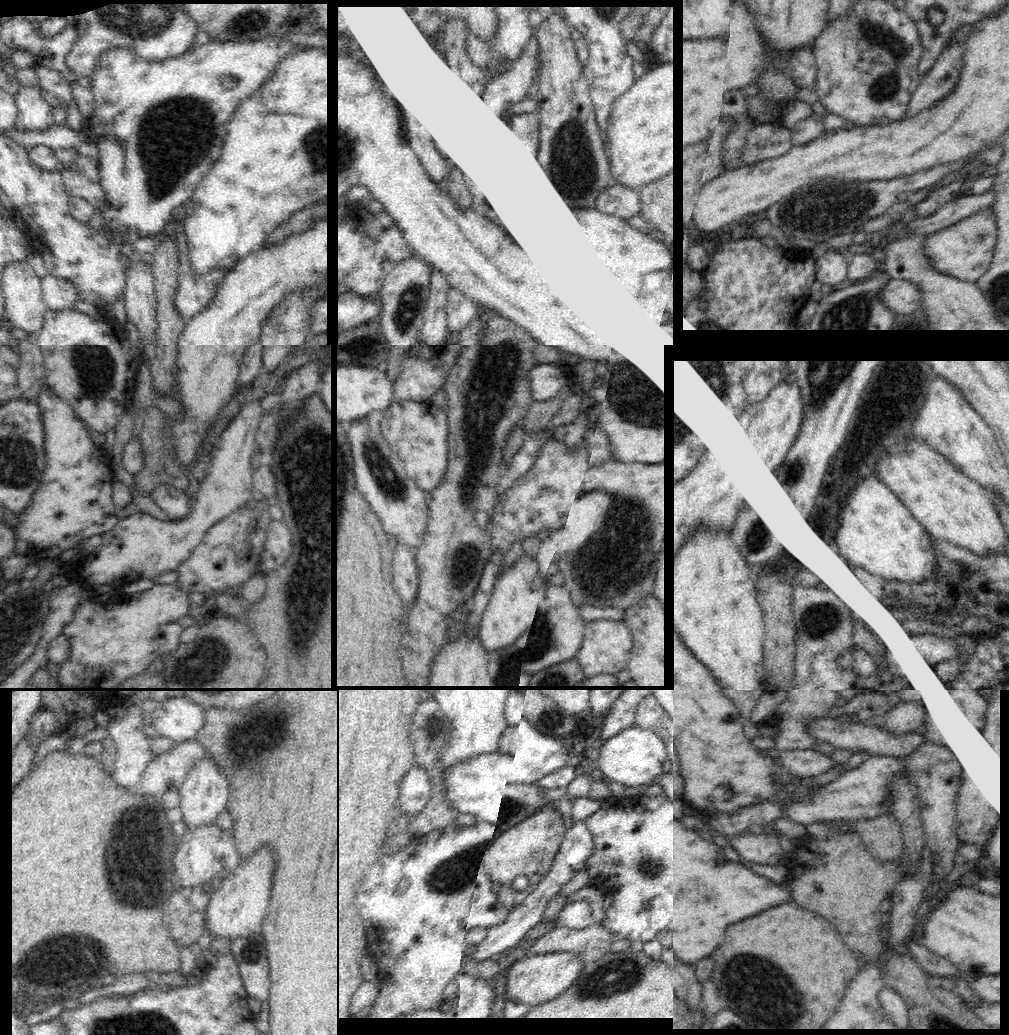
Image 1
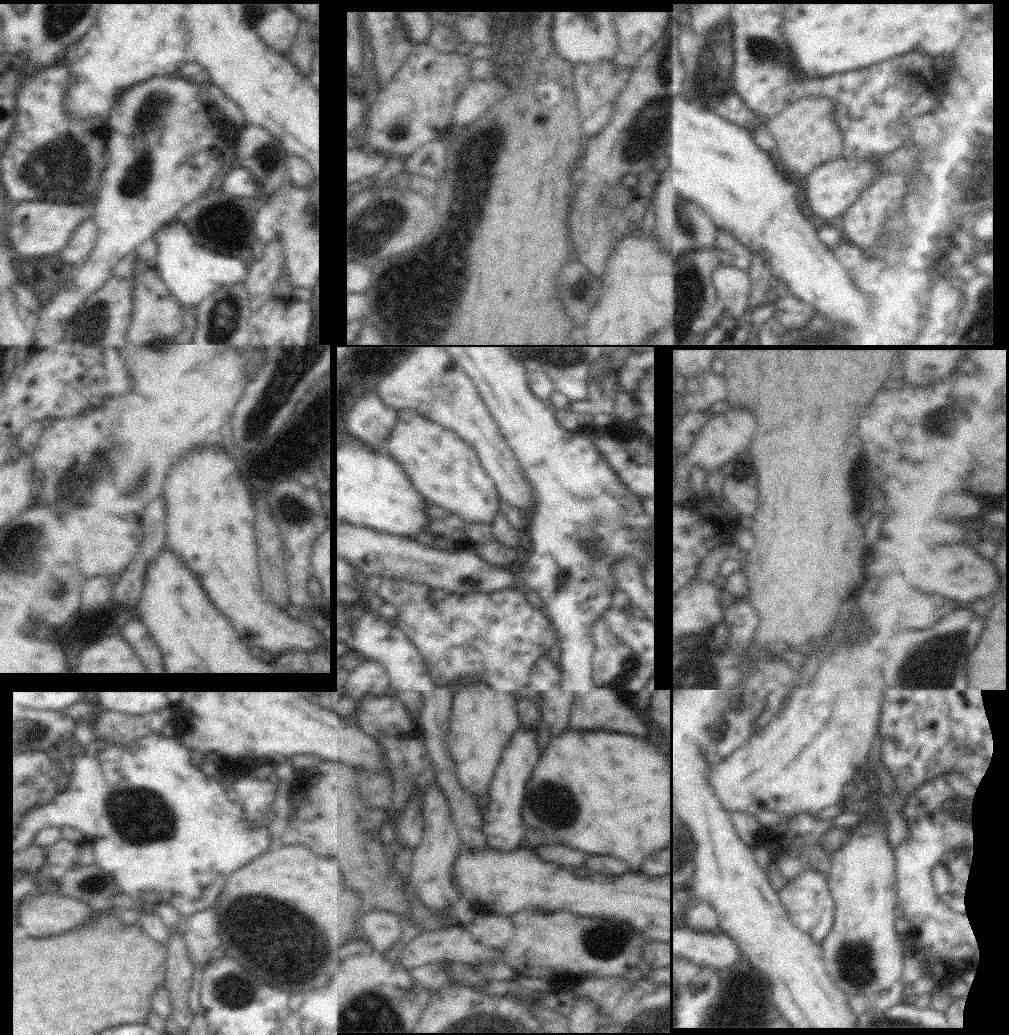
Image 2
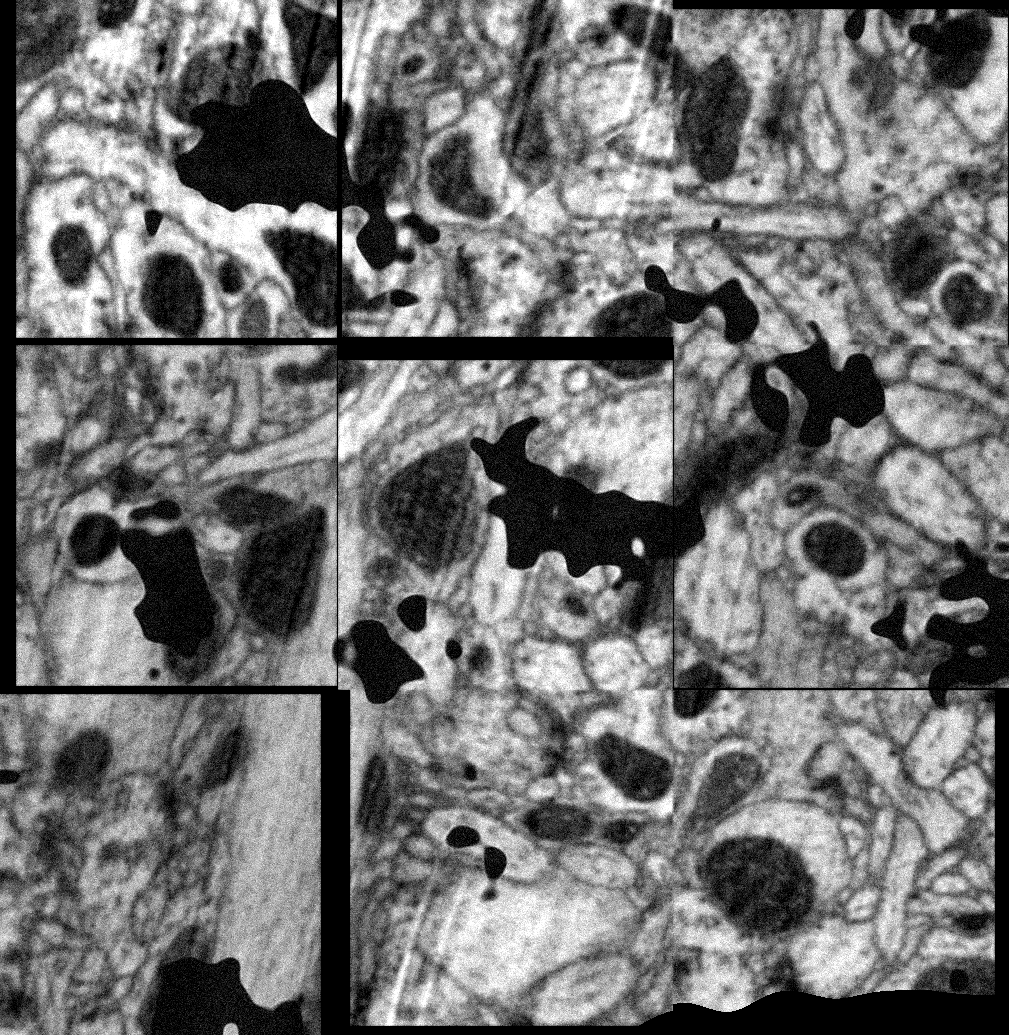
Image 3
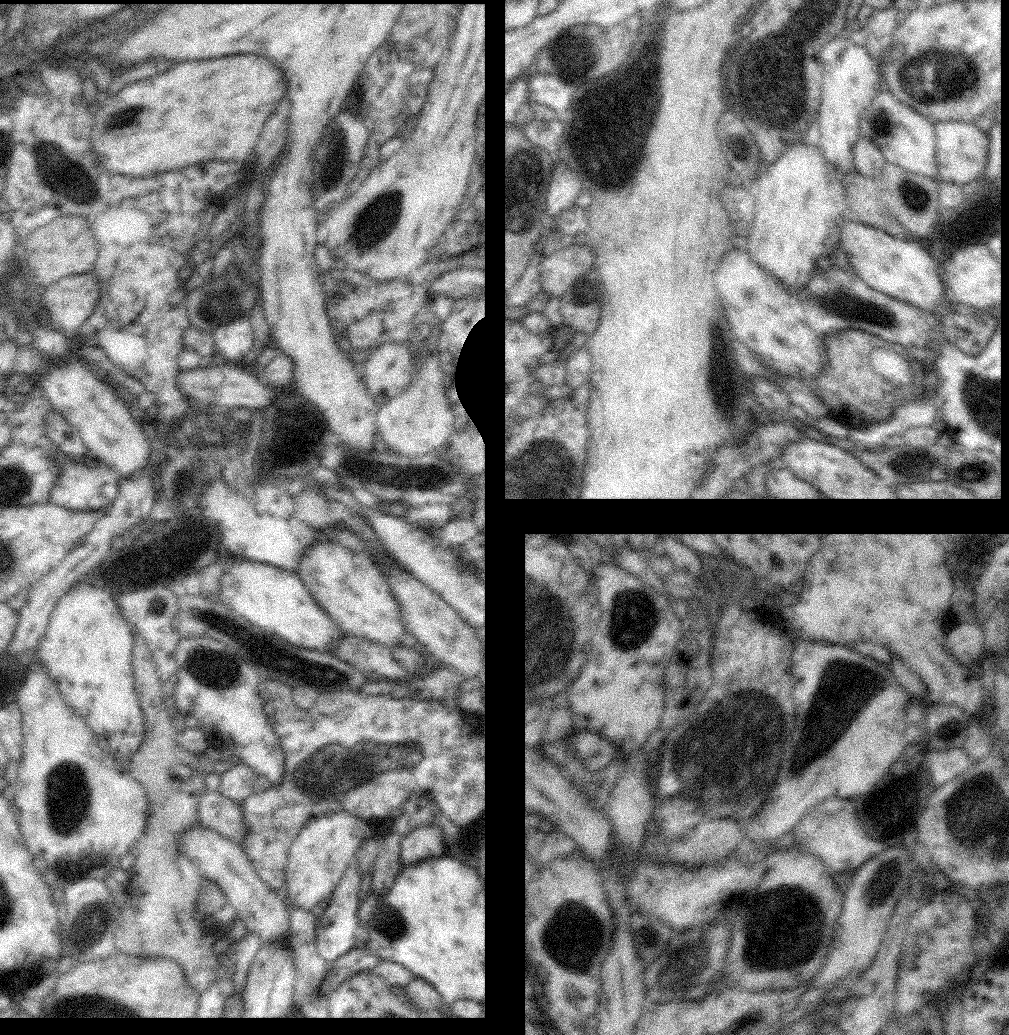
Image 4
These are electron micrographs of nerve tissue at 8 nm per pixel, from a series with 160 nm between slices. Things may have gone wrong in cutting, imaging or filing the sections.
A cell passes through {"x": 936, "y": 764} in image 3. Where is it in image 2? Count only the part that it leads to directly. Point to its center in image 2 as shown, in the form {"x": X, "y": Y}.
{"x": 485, "y": 716}

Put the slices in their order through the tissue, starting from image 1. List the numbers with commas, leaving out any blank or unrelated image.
1, 2, 4, 3

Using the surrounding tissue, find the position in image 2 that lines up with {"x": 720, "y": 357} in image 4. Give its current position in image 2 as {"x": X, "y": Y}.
{"x": 863, "y": 515}

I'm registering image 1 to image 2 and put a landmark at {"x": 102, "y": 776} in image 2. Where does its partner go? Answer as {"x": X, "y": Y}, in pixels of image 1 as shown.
{"x": 607, "y": 837}

